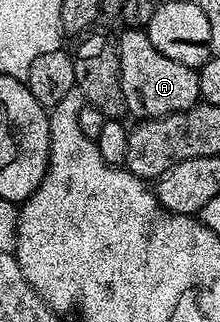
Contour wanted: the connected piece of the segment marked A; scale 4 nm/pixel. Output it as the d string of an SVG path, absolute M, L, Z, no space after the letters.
M126 30L122 37L117 37L118 57L120 58L120 82L126 99L126 111L138 118L149 118L151 116L167 116L173 112L183 112L191 108L200 100L200 82L198 72L193 68L184 66L180 62L172 62L172 58L164 58L156 46L147 38L145 31Z

